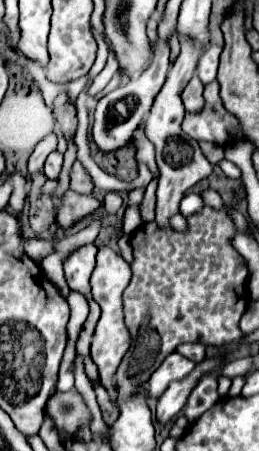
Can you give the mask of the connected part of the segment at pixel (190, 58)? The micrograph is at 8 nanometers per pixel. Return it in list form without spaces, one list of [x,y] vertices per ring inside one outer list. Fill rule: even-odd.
[[[180,36],[180,42],[182,42],[180,56],[174,62],[174,66],[168,70],[166,82],[164,82],[162,90],[156,94],[152,110],[146,118],[146,136],[156,148],[156,164],[158,164],[158,172],[160,172],[158,188],[156,188],[156,196],[158,196],[156,222],[160,226],[168,226],[168,218],[172,214],[180,212],[178,206],[180,206],[180,200],[182,200],[184,192],[212,172],[212,164],[202,154],[198,142],[192,140],[182,130],[182,120],[186,116],[186,110],[184,110],[184,104],[180,100],[180,92],[184,90],[184,84],[188,84],[188,80],[192,80],[194,68],[196,68],[196,62],[198,62],[202,50],[192,40],[186,40],[184,36]]]

